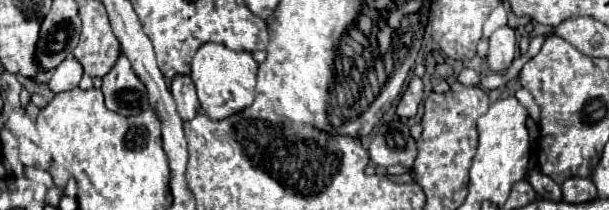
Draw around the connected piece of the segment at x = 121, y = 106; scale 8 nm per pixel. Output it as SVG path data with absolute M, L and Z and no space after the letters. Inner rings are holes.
M120 56L112 72L104 76L102 94L104 94L106 108L116 114L136 116L142 110L148 110L146 88L132 72L132 66L124 56Z

